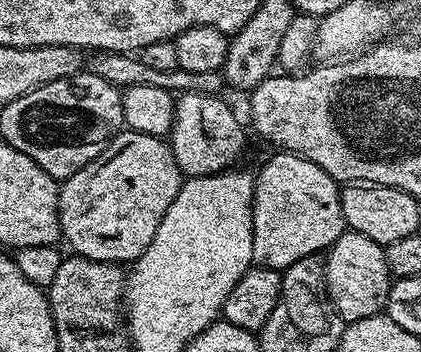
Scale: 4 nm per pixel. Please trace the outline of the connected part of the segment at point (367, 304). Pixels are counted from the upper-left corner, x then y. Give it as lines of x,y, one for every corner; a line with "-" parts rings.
353,231
342,233
340,239
336,239
336,243
330,246
325,254
324,268
326,291
343,322
376,317
385,310
392,284
386,262
386,250
372,239
368,239
368,235

